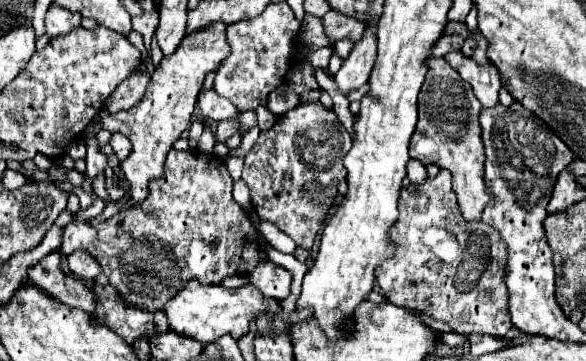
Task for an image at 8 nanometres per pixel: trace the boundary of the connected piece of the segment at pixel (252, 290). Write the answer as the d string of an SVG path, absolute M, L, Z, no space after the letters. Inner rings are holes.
M188 281L188 285L172 297L166 305L166 317L170 323L170 329L188 337L194 337L202 343L212 343L220 339L222 335L232 335L232 339L240 339L250 331L250 321L260 317L260 313L280 313L280 301L266 299L260 295L256 287L242 285L238 289L226 289L222 285L202 285L198 281Z

